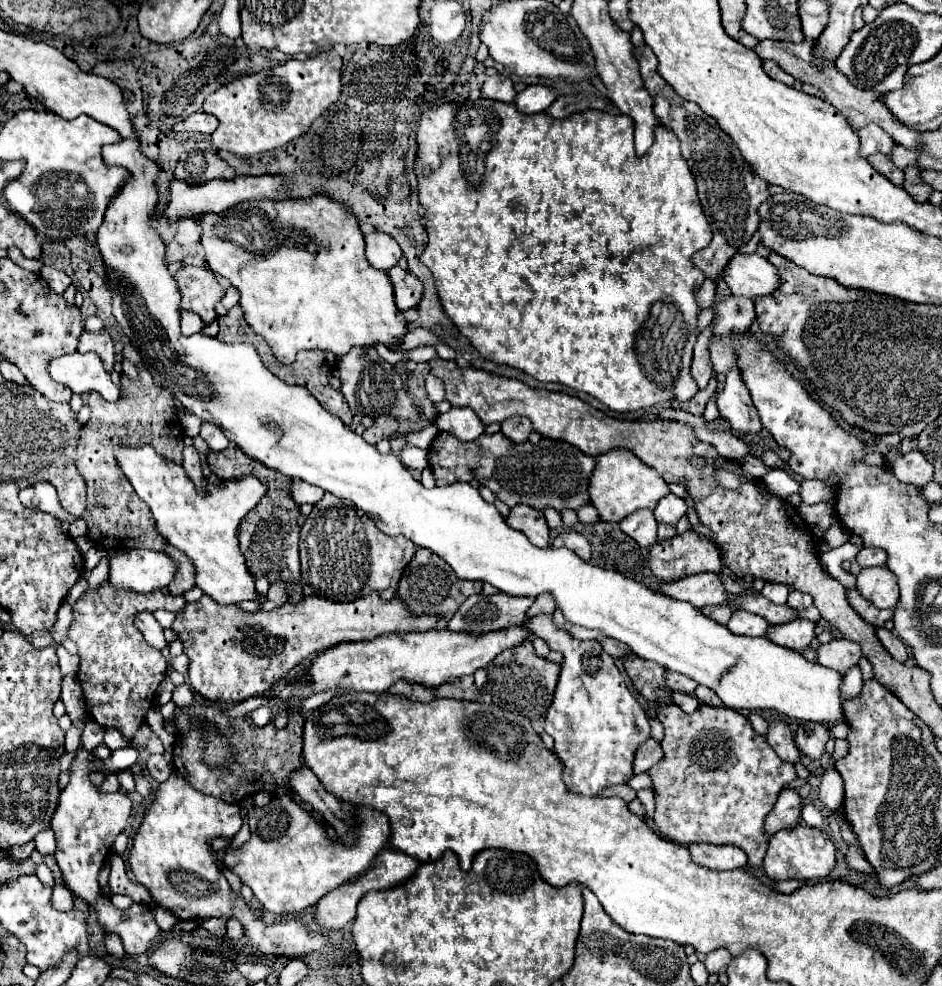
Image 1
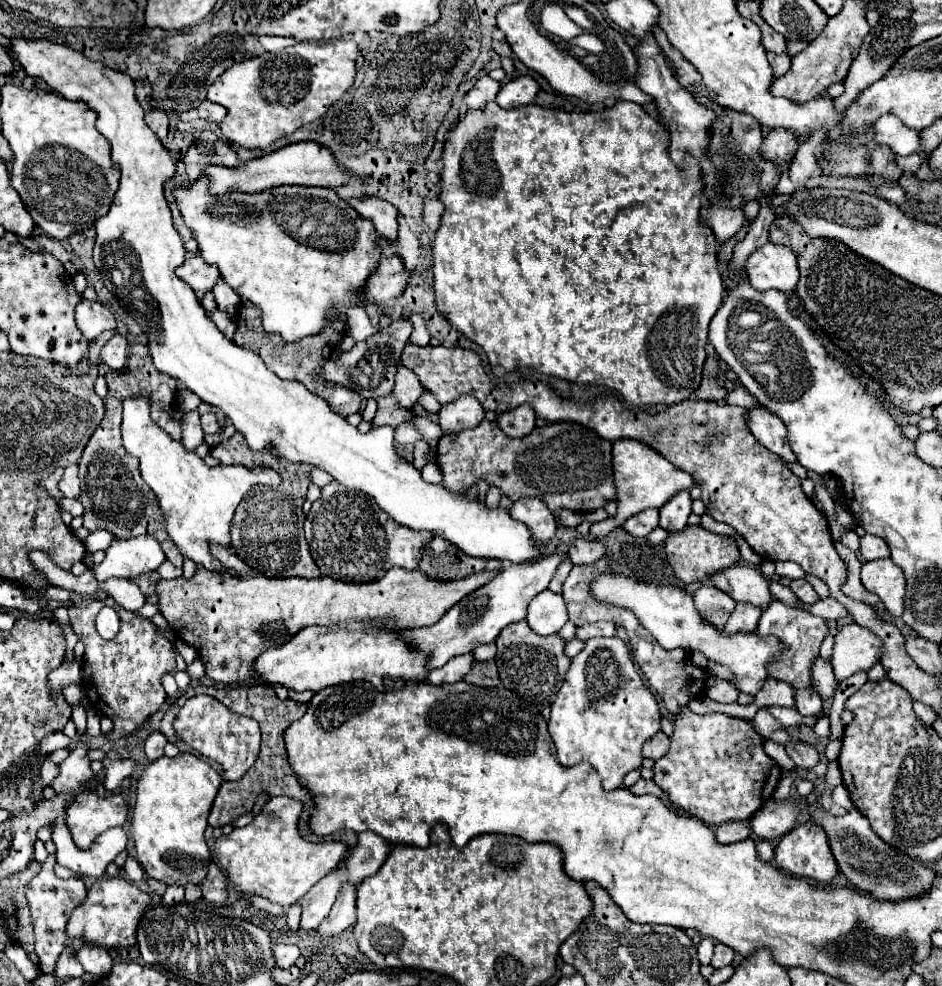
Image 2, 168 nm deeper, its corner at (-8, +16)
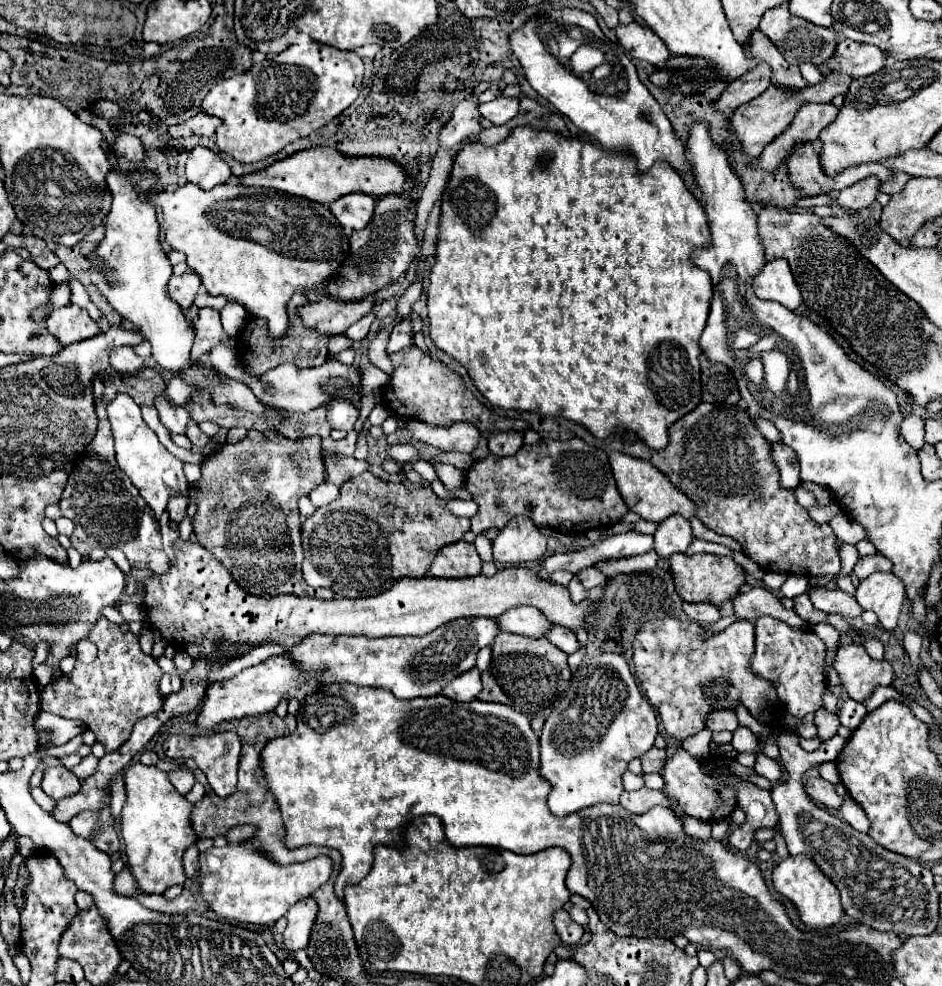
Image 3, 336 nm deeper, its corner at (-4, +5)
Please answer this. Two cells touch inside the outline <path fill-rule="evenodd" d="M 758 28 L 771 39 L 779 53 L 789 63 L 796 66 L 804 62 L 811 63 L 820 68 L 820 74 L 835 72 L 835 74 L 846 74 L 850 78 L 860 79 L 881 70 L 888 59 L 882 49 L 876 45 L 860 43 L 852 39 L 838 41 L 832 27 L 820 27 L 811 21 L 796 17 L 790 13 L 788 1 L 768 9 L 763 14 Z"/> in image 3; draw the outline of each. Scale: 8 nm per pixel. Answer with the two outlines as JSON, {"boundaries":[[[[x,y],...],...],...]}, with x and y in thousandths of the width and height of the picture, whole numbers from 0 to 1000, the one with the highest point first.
{"boundaries":[[[[837,1],[815,9],[810,14],[805,28],[818,40],[827,54],[833,58],[833,61],[845,67],[856,63],[870,68],[877,60],[881,60],[881,57],[886,55],[891,43],[883,27],[870,27],[870,25],[865,25],[861,21],[840,14]]],[[[904,40],[890,43],[886,55],[870,66],[870,75],[898,75],[902,79],[913,80],[935,71],[943,58],[936,50],[923,44],[913,44]]]]}

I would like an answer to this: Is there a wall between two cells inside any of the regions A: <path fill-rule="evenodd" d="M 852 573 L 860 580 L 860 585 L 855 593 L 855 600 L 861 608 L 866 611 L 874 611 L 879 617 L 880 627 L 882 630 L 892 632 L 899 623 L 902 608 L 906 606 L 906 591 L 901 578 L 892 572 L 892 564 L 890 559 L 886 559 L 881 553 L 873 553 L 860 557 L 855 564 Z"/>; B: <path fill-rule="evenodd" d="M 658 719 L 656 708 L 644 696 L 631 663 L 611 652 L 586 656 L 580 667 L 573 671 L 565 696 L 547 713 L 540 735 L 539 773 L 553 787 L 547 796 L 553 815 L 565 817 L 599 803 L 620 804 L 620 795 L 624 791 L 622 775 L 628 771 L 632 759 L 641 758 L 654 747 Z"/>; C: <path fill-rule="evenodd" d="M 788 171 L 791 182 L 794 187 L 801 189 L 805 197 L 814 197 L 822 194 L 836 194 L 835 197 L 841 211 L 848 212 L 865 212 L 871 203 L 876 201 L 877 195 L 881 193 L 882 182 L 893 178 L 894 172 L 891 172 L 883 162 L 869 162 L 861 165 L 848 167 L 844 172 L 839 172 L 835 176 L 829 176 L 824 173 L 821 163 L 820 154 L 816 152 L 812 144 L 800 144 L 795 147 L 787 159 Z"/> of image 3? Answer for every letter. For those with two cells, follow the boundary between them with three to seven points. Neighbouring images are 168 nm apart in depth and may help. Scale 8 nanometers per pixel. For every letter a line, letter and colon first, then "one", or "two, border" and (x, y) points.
A: two, border (891, 572), (875, 571), (860, 580)
B: one
C: two, border (882, 181), (874, 174), (868, 174), (842, 188), (836, 194)

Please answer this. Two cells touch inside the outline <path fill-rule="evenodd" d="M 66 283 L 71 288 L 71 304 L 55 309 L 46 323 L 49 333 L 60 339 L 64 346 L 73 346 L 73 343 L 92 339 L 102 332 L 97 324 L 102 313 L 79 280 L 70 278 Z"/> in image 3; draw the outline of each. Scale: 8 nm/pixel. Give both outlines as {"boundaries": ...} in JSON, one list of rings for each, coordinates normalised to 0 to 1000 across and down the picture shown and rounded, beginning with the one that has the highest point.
{"boundaries":[[[[77,282],[72,283],[70,287],[73,288],[73,292],[75,292],[75,308],[80,308],[86,311],[86,313],[90,313],[90,315],[94,317],[94,320],[97,320],[97,324],[105,326],[108,317],[104,311],[98,307],[88,288],[85,287],[84,284]]],[[[80,308],[58,313],[49,328],[52,338],[64,344],[68,351],[77,351],[77,348],[98,344],[108,337],[103,326]]]]}

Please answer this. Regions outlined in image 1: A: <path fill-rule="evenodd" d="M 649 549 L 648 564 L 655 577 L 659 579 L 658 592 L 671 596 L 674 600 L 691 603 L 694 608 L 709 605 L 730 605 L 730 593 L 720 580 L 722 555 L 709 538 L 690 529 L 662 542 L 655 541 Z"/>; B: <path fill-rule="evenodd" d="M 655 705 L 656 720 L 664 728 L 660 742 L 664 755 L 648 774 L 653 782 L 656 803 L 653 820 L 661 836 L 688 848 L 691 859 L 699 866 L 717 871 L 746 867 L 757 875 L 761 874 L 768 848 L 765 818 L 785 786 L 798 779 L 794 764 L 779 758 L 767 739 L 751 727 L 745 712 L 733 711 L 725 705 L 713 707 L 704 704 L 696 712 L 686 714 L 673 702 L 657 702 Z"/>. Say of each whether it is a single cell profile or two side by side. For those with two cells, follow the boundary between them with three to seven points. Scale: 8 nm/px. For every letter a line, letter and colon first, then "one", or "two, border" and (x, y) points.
A: two, border (717, 573), (702, 571), (684, 575), (673, 580), (660, 581)
B: two, border (686, 847), (692, 841), (735, 845), (746, 856), (747, 867)

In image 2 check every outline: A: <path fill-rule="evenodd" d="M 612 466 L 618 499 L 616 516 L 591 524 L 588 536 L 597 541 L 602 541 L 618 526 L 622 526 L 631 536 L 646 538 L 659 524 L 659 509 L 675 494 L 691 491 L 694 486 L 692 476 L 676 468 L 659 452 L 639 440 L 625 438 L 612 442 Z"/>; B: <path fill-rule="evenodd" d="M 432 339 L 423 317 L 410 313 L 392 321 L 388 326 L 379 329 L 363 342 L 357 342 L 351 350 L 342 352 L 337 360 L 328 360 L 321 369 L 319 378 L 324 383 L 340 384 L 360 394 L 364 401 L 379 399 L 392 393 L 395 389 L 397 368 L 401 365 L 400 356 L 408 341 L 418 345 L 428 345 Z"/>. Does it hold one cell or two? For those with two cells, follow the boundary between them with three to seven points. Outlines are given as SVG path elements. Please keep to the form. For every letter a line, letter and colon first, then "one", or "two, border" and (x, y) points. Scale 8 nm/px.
A: two, border (658, 509), (656, 507), (649, 507), (638, 511), (630, 515), (622, 525)
B: two, border (408, 315), (409, 321), (413, 326), (409, 334), (410, 340)

